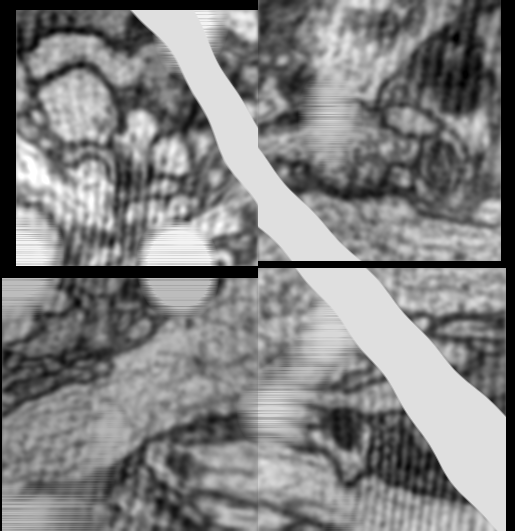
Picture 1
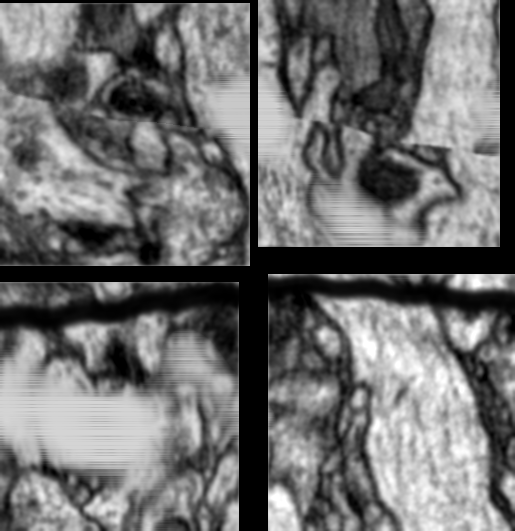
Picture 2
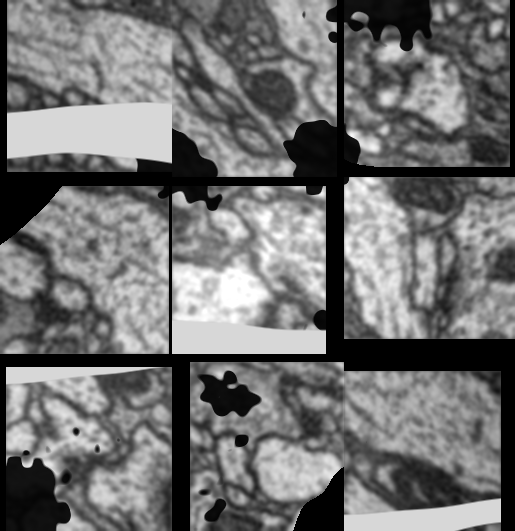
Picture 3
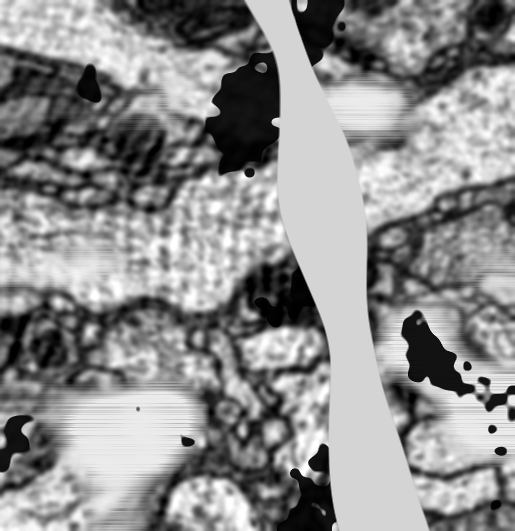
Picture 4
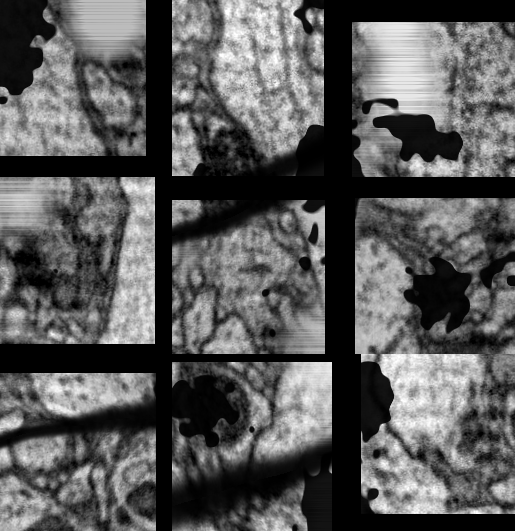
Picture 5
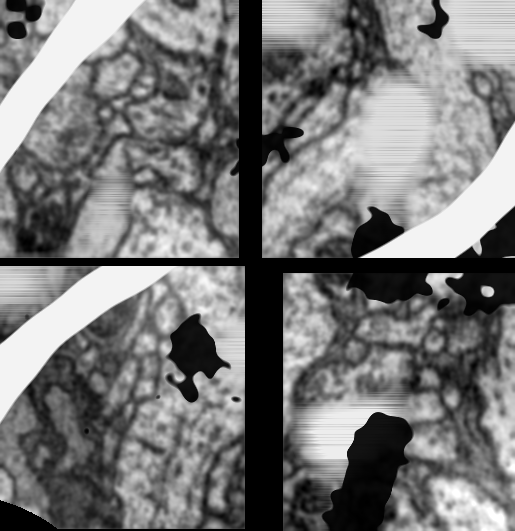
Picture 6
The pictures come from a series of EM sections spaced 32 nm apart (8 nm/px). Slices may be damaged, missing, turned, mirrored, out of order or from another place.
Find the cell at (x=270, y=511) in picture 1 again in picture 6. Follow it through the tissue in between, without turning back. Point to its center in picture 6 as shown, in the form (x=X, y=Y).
(x=318, y=120)

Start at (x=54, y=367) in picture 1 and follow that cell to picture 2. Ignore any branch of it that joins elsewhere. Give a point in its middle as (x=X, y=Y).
(x=334, y=462)

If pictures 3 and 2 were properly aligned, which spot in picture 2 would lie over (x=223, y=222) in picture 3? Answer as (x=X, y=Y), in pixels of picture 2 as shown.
(x=145, y=145)

